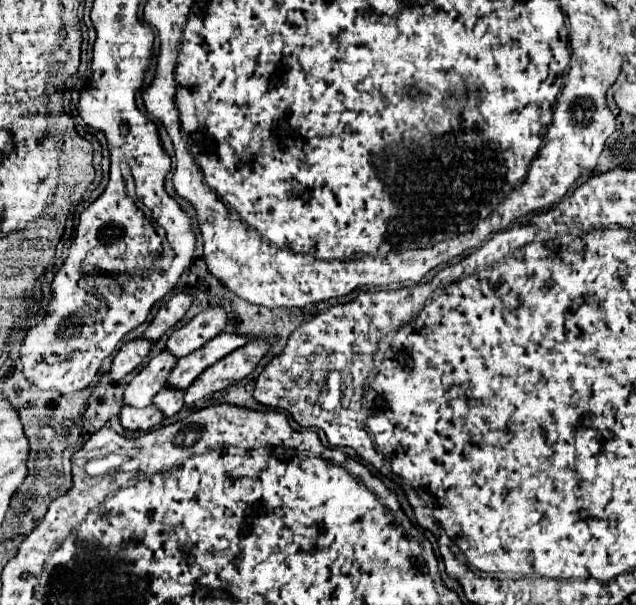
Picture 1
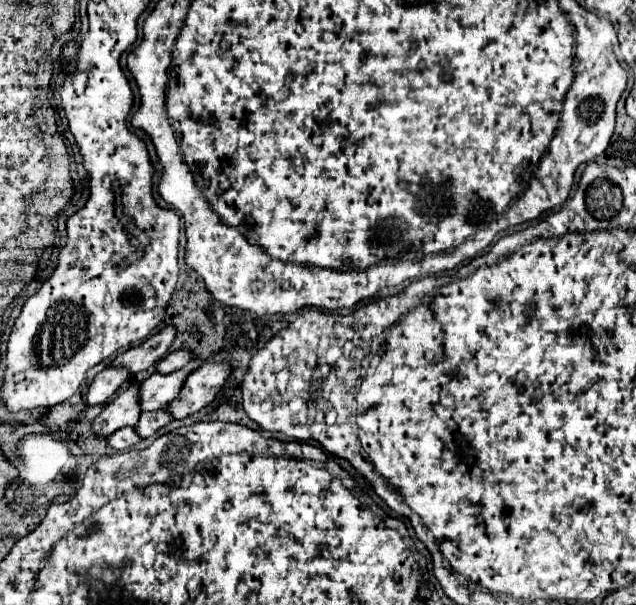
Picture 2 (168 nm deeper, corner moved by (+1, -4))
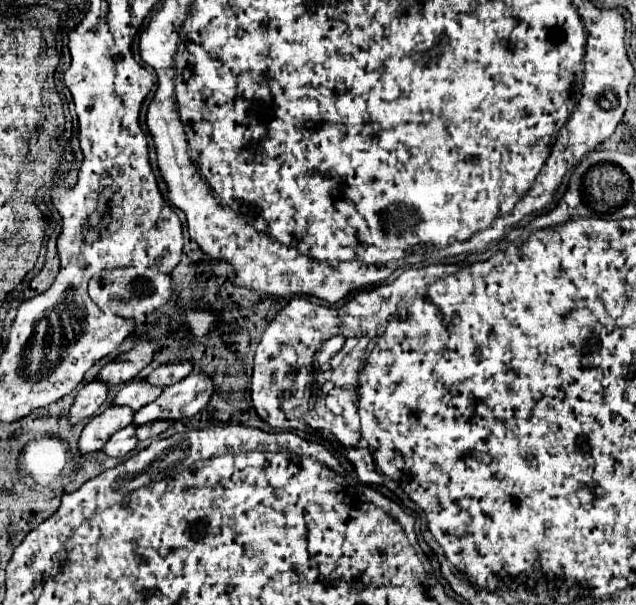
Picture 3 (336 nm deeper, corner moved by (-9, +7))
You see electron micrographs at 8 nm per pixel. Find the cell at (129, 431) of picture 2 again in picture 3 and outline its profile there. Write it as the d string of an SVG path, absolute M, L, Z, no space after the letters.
M130 424L126 428L122 428L118 434L114 434L106 446L104 452L108 456L126 456L128 452L132 452L138 446L138 438L136 438L136 426Z

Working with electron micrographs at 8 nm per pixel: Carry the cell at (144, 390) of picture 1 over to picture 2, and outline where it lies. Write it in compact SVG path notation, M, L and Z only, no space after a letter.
M130 385L110 405L106 405L104 411L94 419L92 433L96 437L108 437L122 427L134 427L138 417L140 417L138 385Z

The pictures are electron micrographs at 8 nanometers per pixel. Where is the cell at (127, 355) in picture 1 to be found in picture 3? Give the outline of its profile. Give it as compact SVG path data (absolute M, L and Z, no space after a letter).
M92 380L92 382L86 382L86 386L80 388L72 408L70 408L70 422L76 424L80 422L82 418L88 418L88 416L94 416L96 410L104 404L106 396L108 396L108 384L102 382L102 380Z

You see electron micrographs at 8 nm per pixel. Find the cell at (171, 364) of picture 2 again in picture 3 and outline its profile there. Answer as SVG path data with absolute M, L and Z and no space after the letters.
M190 360L168 362L168 364L158 366L158 368L148 376L148 382L164 388L164 386L170 386L170 384L182 380L186 374L190 374L190 370L192 370L192 362L190 362Z

